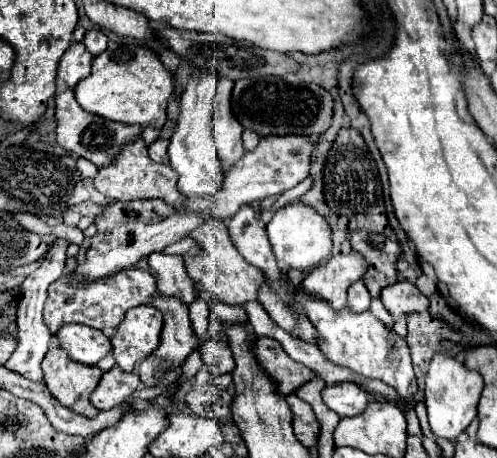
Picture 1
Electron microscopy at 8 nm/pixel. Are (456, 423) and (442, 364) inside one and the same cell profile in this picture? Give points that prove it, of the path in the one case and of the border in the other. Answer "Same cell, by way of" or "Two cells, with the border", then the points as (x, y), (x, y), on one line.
Same cell, by way of (458, 394)

